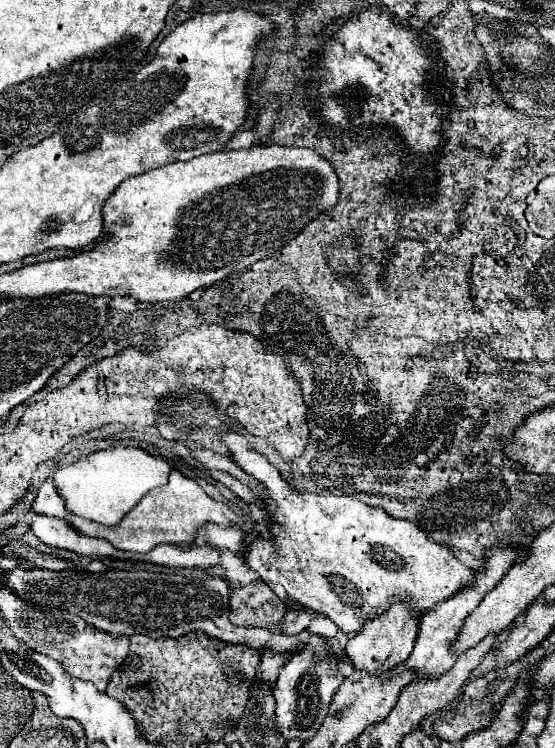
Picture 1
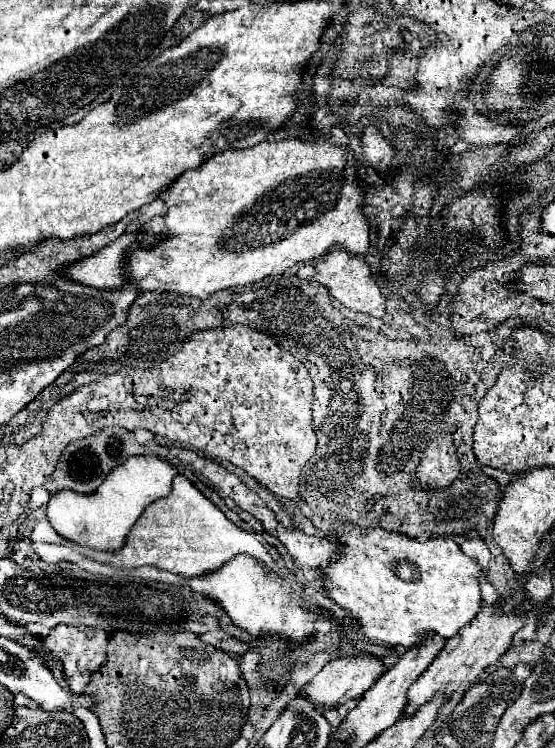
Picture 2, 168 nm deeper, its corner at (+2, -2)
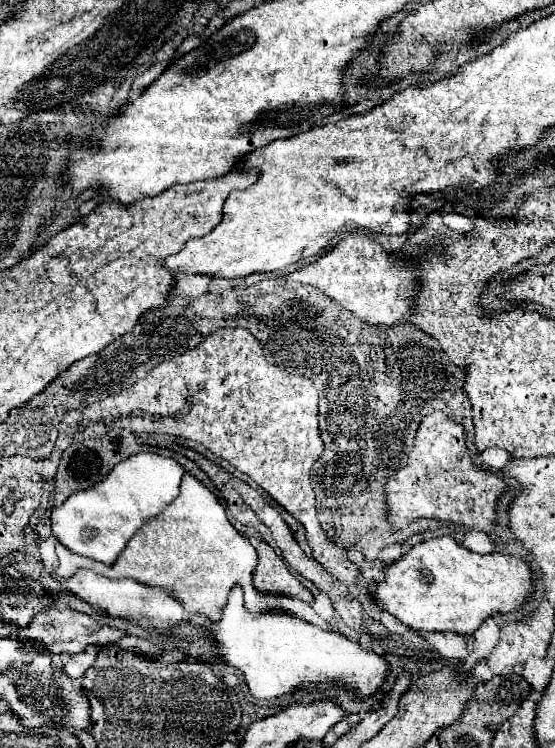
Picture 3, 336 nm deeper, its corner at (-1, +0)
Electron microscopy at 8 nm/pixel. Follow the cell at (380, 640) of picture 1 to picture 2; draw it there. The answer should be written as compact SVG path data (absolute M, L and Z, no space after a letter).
M364 653L364 655L350 655L350 657L336 657L324 665L324 669L308 683L302 687L302 693L318 707L322 709L324 705L340 705L348 699L358 699L364 691L368 691L374 681L384 673L386 663L382 657Z

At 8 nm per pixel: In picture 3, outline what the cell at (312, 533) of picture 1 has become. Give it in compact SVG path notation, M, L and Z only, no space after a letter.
M441 537L415 545L403 559L391 563L385 569L385 581L377 585L377 601L413 631L453 631L461 635L473 635L473 631L479 629L487 617L493 617L495 613L517 611L523 603L531 601L533 591L533 573L527 561L503 553L479 555L457 545L451 537Z

